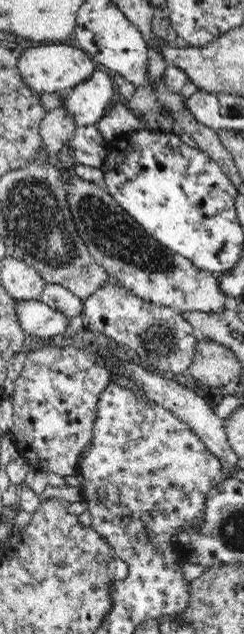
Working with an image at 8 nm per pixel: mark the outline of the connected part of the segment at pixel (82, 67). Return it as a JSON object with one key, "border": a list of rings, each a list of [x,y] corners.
{"border":[[[46,45],[46,47],[24,49],[24,55],[18,57],[16,67],[24,84],[39,94],[68,91],[88,79],[99,68],[82,49],[68,45]]]}

